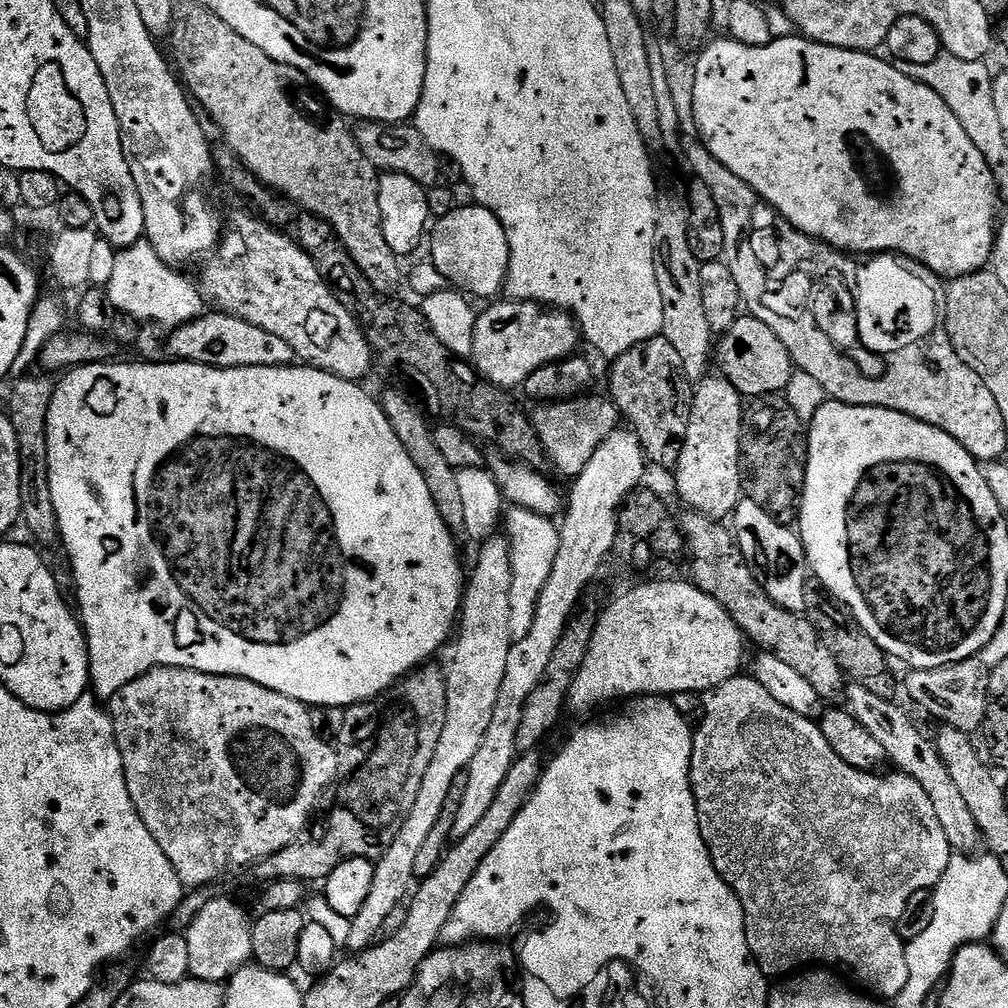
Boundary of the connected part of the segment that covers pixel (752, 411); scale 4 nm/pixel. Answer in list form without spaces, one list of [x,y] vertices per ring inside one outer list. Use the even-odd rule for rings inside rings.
[[[772,398],[767,402],[756,402],[756,404],[747,409],[744,425],[740,431],[740,439],[742,447],[740,450],[740,486],[743,495],[747,499],[752,500],[758,506],[762,506],[762,510],[766,510],[766,514],[770,514],[780,524],[791,525],[792,513],[800,511],[796,503],[796,488],[804,485],[804,475],[806,474],[806,466],[808,465],[808,438],[806,435],[806,424],[798,418],[798,414],[794,414],[794,410],[790,410],[790,406],[780,398]]]

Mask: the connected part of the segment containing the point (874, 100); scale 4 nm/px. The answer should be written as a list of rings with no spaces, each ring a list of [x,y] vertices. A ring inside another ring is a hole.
[[[799,34],[773,39],[770,44],[761,48],[743,45],[731,38],[715,40],[705,44],[697,55],[701,56],[695,57],[694,60],[696,72],[692,90],[692,108],[699,139],[710,150],[710,154],[714,154],[714,158],[722,162],[726,170],[730,170],[730,174],[738,174],[742,182],[746,182],[761,193],[768,201],[768,205],[782,218],[786,218],[786,222],[793,224],[802,234],[814,240],[821,240],[823,244],[829,244],[837,252],[909,256],[904,258],[909,261],[917,260],[918,263],[925,264],[930,271],[937,272],[940,276],[948,276],[947,278],[979,272],[991,261],[992,245],[996,243],[998,231],[996,182],[992,179],[992,172],[977,147],[970,142],[968,135],[962,130],[950,108],[946,106],[946,102],[942,102],[942,98],[938,98],[938,94],[930,90],[930,86],[919,84],[895,63],[887,59],[879,60],[879,55],[826,46],[813,40],[806,40]]]

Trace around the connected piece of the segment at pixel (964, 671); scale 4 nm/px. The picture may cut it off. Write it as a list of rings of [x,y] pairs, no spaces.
[[[979,659],[963,660],[941,668],[918,668],[907,673],[904,688],[908,696],[924,712],[929,712],[941,725],[969,734],[983,729],[988,718],[989,669]]]

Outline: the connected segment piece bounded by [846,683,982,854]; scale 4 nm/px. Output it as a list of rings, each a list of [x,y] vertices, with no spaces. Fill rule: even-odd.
[[[849,683],[846,688],[846,696],[848,692],[847,711],[851,712],[854,719],[862,725],[866,730],[870,730],[870,735],[874,737],[879,744],[886,757],[887,763],[893,764],[893,769],[899,770],[903,775],[914,778],[917,789],[928,799],[930,806],[934,808],[934,814],[938,818],[938,826],[942,826],[942,830],[946,830],[946,838],[950,842],[953,853],[956,854],[972,854],[977,851],[976,847],[981,847],[982,837],[978,822],[974,822],[974,814],[970,814],[970,806],[966,806],[966,801],[962,799],[962,794],[954,786],[954,780],[950,778],[950,772],[946,770],[946,766],[942,762],[940,755],[936,752],[935,743],[931,739],[928,740],[920,733],[920,728],[899,708],[896,704],[891,704],[891,699],[879,696],[878,694],[870,694],[870,690],[866,690],[866,686],[858,686]]]

